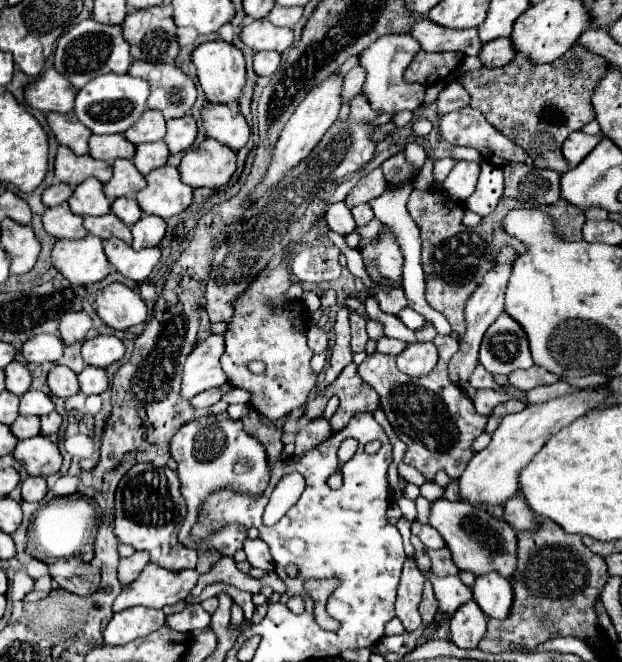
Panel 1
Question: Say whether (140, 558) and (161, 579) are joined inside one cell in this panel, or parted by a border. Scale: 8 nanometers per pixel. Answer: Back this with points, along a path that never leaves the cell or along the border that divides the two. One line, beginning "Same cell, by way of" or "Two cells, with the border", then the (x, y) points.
Two cells, with the border (123, 586), (128, 586), (132, 581), (135, 581), (149, 562)

